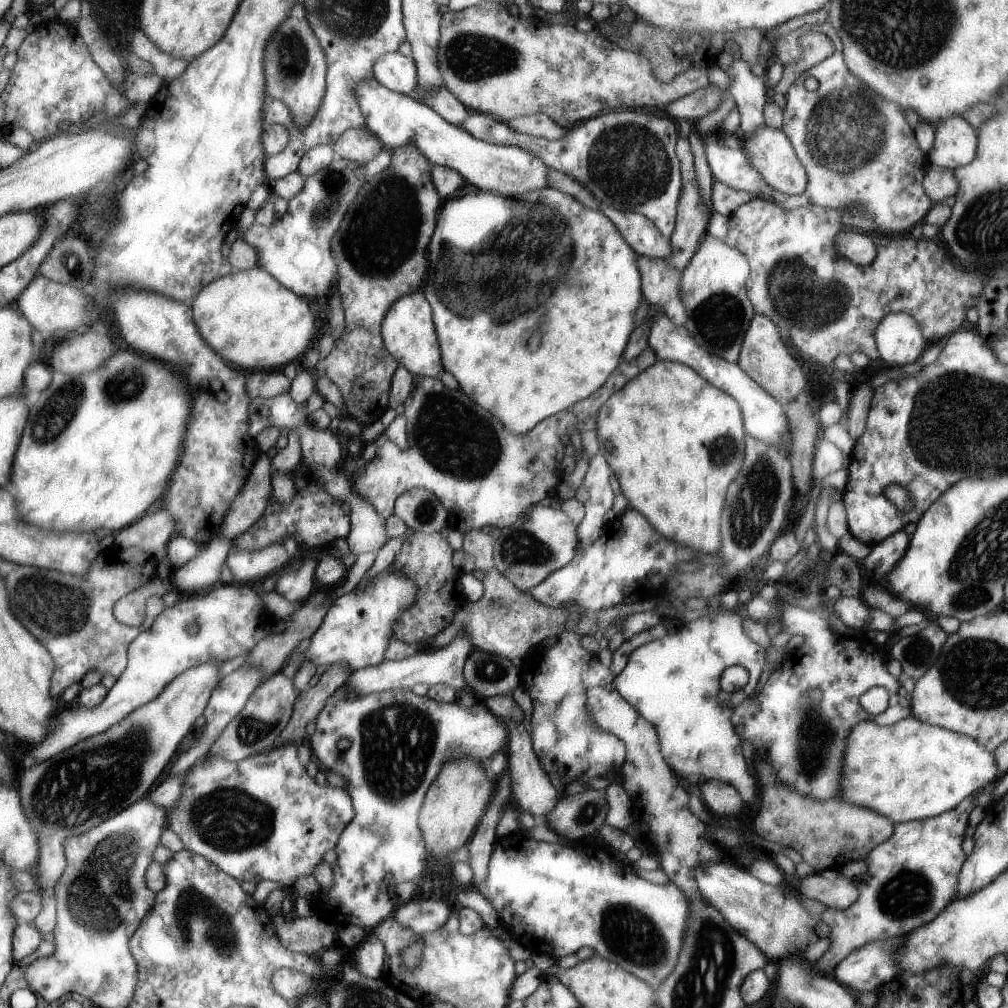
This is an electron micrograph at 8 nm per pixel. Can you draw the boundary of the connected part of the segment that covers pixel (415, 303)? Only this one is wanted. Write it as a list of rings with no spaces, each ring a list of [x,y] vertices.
[[[418,291],[400,298],[392,304],[382,324],[383,341],[400,366],[414,376],[438,377],[443,372],[442,347],[435,327],[434,308],[428,302],[424,291]]]

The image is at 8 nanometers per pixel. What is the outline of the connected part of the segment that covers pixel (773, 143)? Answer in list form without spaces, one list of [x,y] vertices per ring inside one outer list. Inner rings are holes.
[[[764,124],[753,130],[753,133],[747,139],[744,138],[742,143],[752,166],[763,175],[768,184],[787,195],[799,195],[804,192],[807,185],[807,172],[781,128],[775,129]]]

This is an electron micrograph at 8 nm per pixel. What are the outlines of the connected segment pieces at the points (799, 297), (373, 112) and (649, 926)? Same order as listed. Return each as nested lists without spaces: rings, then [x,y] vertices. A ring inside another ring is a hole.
[[[759,197],[739,206],[729,216],[730,230],[724,240],[730,246],[736,247],[739,251],[743,251],[750,260],[751,272],[750,276],[747,278],[746,285],[748,296],[753,302],[756,312],[759,312],[761,315],[769,316],[776,323],[776,326],[779,327],[780,331],[786,332],[785,338],[792,336],[796,348],[798,348],[802,354],[806,354],[808,358],[814,358],[814,360],[820,362],[820,364],[830,364],[839,354],[851,355],[857,350],[858,352],[864,352],[870,360],[876,360],[876,358],[878,358],[878,352],[876,352],[876,344],[874,344],[874,330],[876,330],[876,326],[879,326],[880,321],[882,321],[888,313],[903,312],[911,314],[920,324],[924,338],[927,338],[928,342],[938,340],[938,338],[944,338],[944,336],[951,336],[952,333],[958,331],[960,324],[966,320],[966,310],[972,306],[972,302],[976,304],[976,298],[978,298],[980,292],[984,290],[984,280],[982,280],[978,274],[966,272],[966,268],[964,270],[962,270],[962,268],[956,268],[950,260],[946,262],[948,252],[944,250],[944,246],[936,244],[934,239],[922,238],[922,240],[918,240],[915,238],[906,238],[906,236],[880,236],[880,238],[876,240],[877,255],[872,261],[872,264],[868,266],[856,266],[855,263],[850,262],[840,253],[837,253],[835,249],[835,238],[843,229],[841,224],[842,217],[840,209],[825,209],[818,205],[806,205],[797,209],[784,210],[784,207],[781,207],[775,201]]]
[[[372,78],[370,81],[363,81],[355,88],[357,99],[361,110],[366,118],[366,128],[372,131],[384,148],[388,150],[398,149],[399,146],[407,145],[408,142],[417,142],[417,147],[425,154],[425,157],[432,164],[451,168],[459,172],[470,185],[480,187],[483,191],[490,191],[503,194],[504,197],[520,197],[528,191],[543,189],[548,186],[549,167],[535,154],[514,145],[495,145],[471,135],[462,126],[453,125],[439,112],[432,110],[426,103],[419,103],[410,95],[403,95],[396,91],[391,91],[383,83]]]
[[[518,832],[495,837],[488,876],[477,887],[498,911],[499,926],[507,926],[514,939],[530,950],[533,956],[548,954],[557,960],[574,954],[582,946],[590,946],[596,953],[617,962],[624,970],[657,988],[678,960],[689,919],[689,902],[676,883],[668,881],[658,886],[651,881],[646,882],[634,872],[626,874],[627,864],[596,852],[583,843],[568,847],[540,842]]]

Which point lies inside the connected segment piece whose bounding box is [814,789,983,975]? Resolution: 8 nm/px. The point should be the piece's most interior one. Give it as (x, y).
(910, 878)

